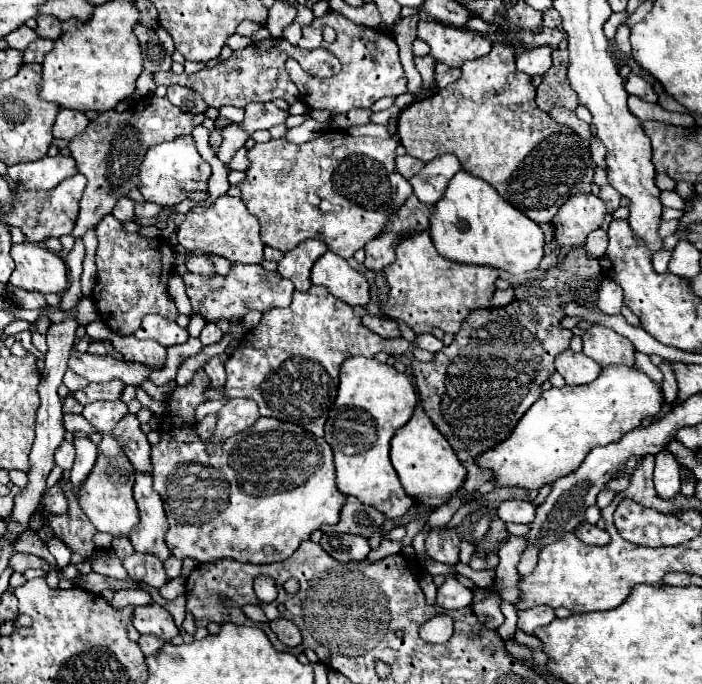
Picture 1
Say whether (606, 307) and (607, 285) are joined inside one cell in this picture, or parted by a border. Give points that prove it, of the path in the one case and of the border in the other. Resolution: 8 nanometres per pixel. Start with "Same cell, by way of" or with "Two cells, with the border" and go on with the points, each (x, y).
Same cell, by way of (608, 296)

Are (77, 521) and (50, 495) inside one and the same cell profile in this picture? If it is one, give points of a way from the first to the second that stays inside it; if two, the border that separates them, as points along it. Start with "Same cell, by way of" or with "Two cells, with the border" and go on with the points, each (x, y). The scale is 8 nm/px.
Two cells, with the border (47, 515), (61, 516), (62, 514), (68, 513), (68, 499), (66, 498), (66, 493), (64, 492), (64, 489), (61, 489), (61, 484), (59, 483)

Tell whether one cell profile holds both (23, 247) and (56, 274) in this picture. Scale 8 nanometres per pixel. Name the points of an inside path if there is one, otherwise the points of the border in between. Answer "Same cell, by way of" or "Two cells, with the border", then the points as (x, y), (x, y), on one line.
Same cell, by way of (34, 266), (44, 274)

